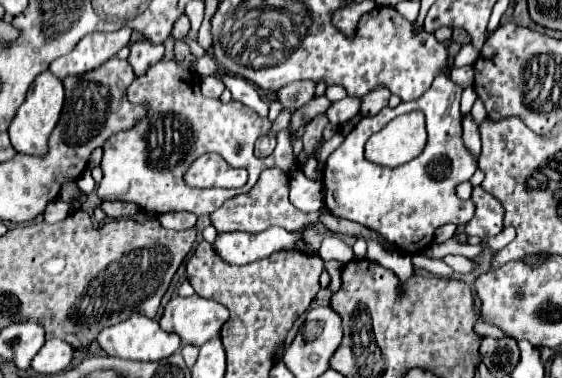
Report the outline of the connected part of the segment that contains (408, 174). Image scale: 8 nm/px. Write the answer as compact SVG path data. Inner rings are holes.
M439 74L431 88L413 102L401 102L397 108L385 106L375 116L365 116L345 142L329 154L323 170L325 204L337 218L359 222L379 232L397 250L417 254L433 242L435 230L443 224L465 224L475 214L473 200L461 200L455 194L457 184L471 180L478 169L467 146L461 140L461 86L453 84L449 76ZM421 110L425 114L427 146L411 162L397 168L383 168L365 158L363 146L373 132L379 132L389 120L401 114Z

